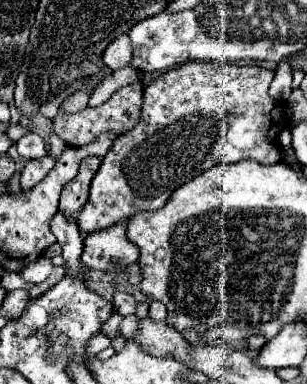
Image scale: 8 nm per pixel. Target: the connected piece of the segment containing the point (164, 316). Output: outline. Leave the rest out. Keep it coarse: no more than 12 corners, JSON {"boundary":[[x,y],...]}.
{"boundary":[[160,302],[150,304],[150,318],[168,324],[168,312]]}

